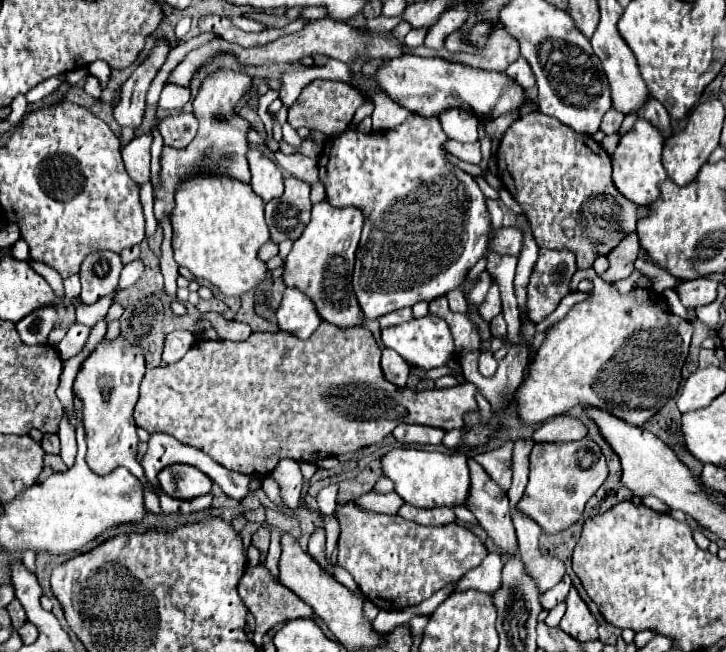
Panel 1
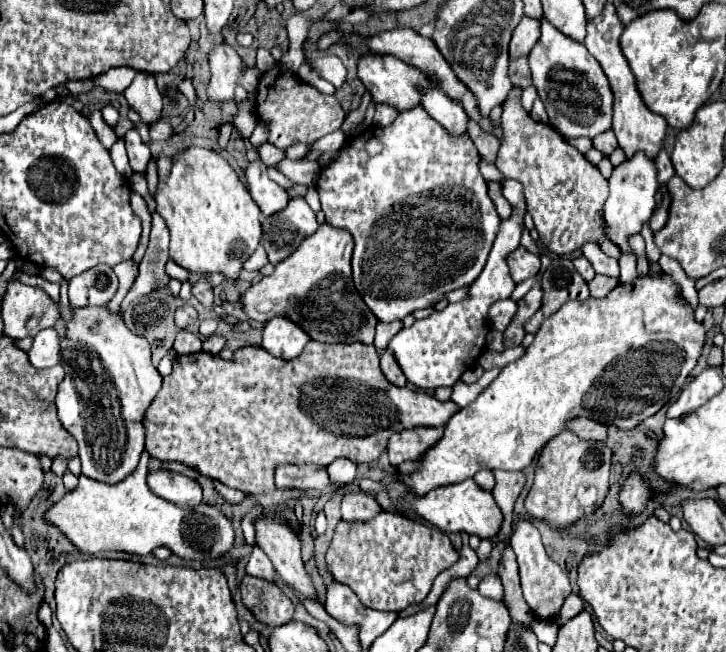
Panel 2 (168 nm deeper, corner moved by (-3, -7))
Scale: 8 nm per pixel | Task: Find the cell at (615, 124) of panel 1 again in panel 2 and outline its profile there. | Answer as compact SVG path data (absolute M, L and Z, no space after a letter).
M606 131L604 135L596 135L592 139L592 147L598 149L604 157L608 157L618 147L618 143L616 143L616 137L612 135L612 131Z

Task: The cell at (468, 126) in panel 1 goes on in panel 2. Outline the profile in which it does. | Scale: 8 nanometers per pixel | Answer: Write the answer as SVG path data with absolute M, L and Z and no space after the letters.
M424 89L420 95L420 107L452 135L466 133L468 115L464 115L464 109L458 103L452 103L452 99L448 99L442 91Z

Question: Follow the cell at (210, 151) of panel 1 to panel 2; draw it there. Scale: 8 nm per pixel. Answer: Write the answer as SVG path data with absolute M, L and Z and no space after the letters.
M220 43L210 49L208 63L212 71L212 79L208 85L210 99L216 101L232 101L234 89L240 83L248 91L256 91L256 83L260 79L260 69L246 69L242 71L242 59L238 53L228 45Z

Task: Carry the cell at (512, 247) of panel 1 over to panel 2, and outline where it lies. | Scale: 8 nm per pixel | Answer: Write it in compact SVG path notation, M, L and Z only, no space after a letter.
M520 247L518 251L514 251L514 253L508 257L508 265L510 265L512 279L514 279L516 283L522 283L522 281L538 275L538 271L540 271L540 257L532 255L532 253L526 251L524 247Z

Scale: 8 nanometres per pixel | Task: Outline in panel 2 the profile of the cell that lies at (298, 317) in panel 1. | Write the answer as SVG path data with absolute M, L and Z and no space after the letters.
M276 317L264 325L262 347L274 357L294 359L302 353L308 341L308 335L304 335L294 323L288 323L288 319Z

